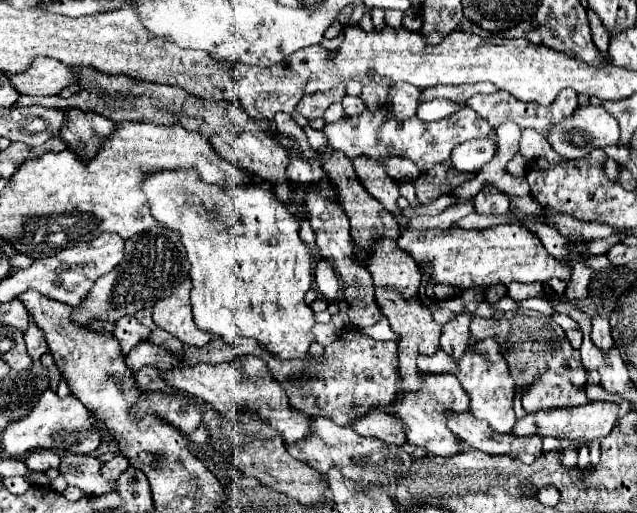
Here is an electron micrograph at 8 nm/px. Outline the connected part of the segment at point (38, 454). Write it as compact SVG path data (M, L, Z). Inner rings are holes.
M34 451L28 455L26 465L30 471L48 471L48 469L56 469L60 465L60 457L54 451Z

